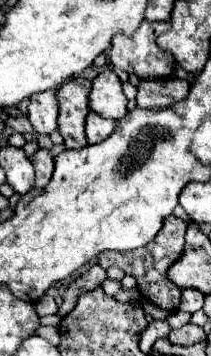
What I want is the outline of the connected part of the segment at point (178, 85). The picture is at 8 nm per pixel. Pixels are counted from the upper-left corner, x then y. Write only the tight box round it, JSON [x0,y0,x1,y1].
[136,76,188,108]

